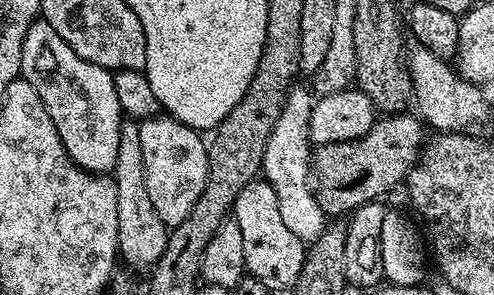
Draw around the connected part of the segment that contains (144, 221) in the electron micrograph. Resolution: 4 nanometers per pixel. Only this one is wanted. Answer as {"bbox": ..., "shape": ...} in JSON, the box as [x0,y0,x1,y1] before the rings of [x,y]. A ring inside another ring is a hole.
{"bbox":[113,119,169,269],"shape":[[[124,119],[119,128],[117,142],[117,162],[113,169],[113,179],[117,190],[117,242],[119,256],[128,264],[128,269],[150,269],[161,258],[167,245],[169,229],[157,218],[153,202],[149,202],[149,190],[145,186],[144,159],[141,158],[141,134],[134,119]]]}

